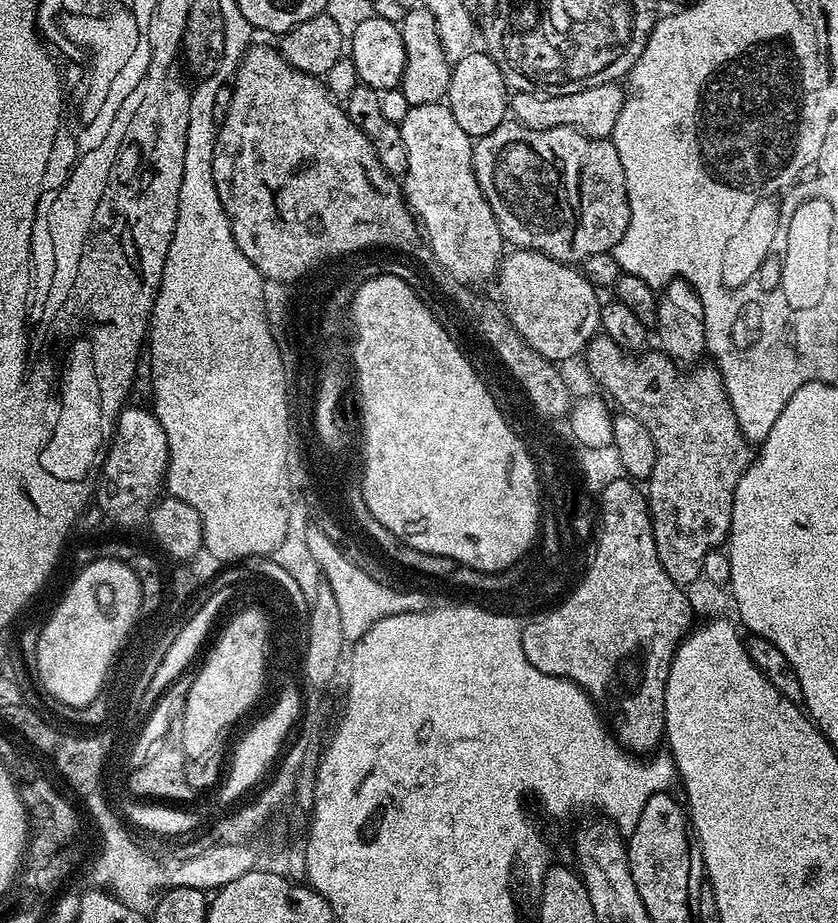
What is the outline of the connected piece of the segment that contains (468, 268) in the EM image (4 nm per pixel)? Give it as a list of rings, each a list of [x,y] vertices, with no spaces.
[[[447,103],[411,106],[404,120],[399,121],[402,142],[406,142],[406,162],[408,171],[402,177],[402,191],[408,208],[416,217],[422,236],[428,239],[428,248],[432,256],[460,284],[484,284],[495,277],[500,270],[500,261],[506,252],[504,235],[498,230],[494,210],[478,186],[476,171],[472,165],[473,137],[458,126],[454,114]]]

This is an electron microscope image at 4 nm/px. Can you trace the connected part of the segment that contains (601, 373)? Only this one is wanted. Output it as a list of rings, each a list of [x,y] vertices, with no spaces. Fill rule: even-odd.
[[[597,334],[584,347],[582,361],[588,367],[592,380],[601,388],[601,393],[610,397],[619,411],[629,412],[638,422],[650,430],[654,438],[656,461],[654,470],[646,481],[648,513],[652,516],[652,533],[656,543],[656,556],[662,562],[662,570],[678,585],[689,586],[701,579],[703,559],[712,549],[719,549],[732,530],[734,490],[740,475],[746,471],[754,452],[750,441],[742,434],[734,406],[724,388],[724,379],[719,369],[711,363],[701,363],[697,372],[687,376],[685,369],[663,351],[645,351],[643,354],[626,354],[625,350],[605,334]]]

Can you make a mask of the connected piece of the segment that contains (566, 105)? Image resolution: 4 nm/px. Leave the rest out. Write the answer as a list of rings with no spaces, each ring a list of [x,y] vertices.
[[[619,83],[590,86],[586,90],[578,90],[578,94],[558,94],[557,96],[542,96],[539,92],[523,90],[511,97],[510,116],[515,123],[523,124],[530,130],[550,130],[551,128],[573,128],[591,140],[607,140],[614,130],[614,122],[618,122],[618,114],[626,99],[626,92]]]

